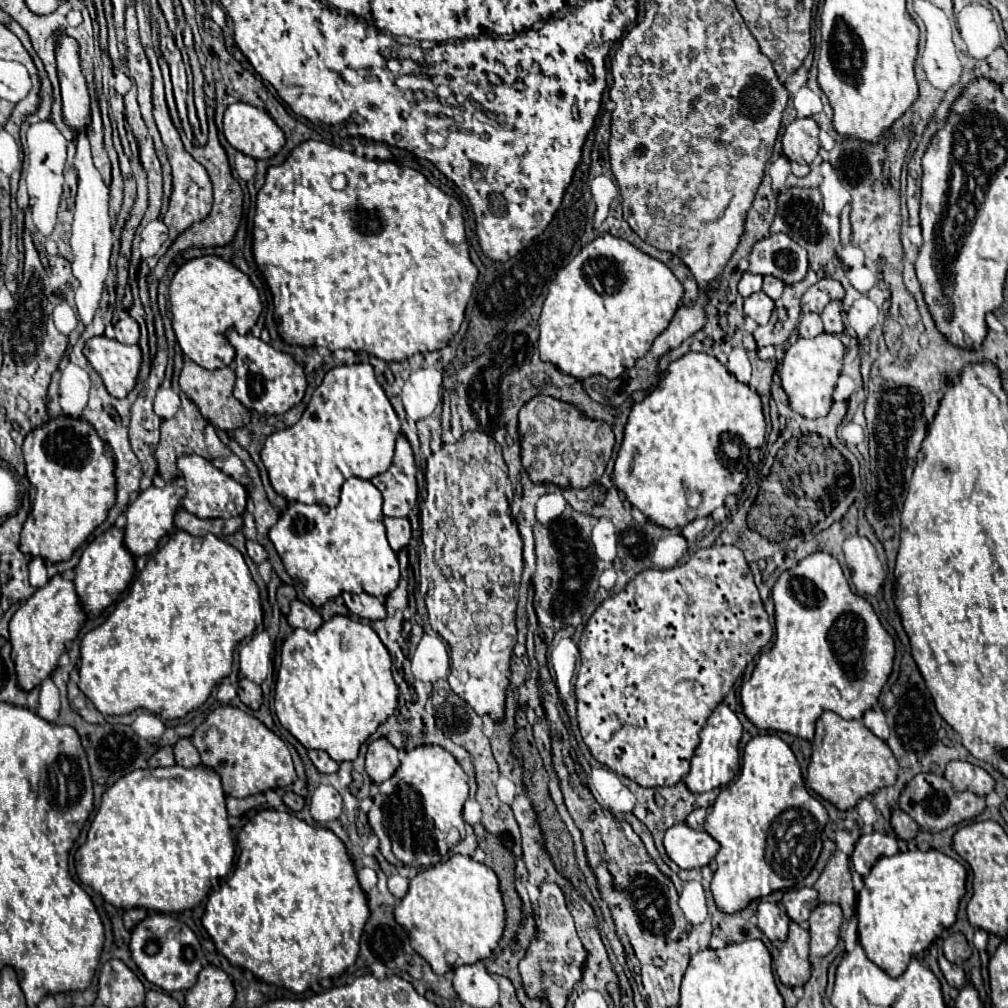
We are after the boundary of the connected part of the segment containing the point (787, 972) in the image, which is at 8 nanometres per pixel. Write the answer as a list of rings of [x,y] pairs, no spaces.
[[[789,923],[789,937],[779,951],[779,959],[775,963],[777,975],[783,985],[797,987],[805,985],[811,977],[809,963],[809,931],[801,929],[797,923]]]

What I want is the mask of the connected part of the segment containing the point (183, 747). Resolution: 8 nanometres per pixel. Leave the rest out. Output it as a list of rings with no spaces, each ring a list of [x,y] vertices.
[[[185,737],[179,739],[173,749],[175,749],[175,761],[177,761],[177,765],[181,765],[181,767],[197,767],[197,765],[201,765],[199,751],[191,743],[191,739],[185,739]]]

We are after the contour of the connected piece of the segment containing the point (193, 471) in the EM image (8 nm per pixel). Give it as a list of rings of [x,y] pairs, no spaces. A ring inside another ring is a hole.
[[[183,455],[177,461],[177,467],[181,471],[181,477],[185,479],[187,495],[183,499],[183,509],[199,519],[215,519],[223,517],[229,519],[234,515],[241,515],[247,505],[247,491],[229,475],[219,471],[211,461],[199,457],[199,455]]]

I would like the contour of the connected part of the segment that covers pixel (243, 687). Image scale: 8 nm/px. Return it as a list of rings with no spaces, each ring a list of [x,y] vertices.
[[[241,679],[239,681],[239,699],[251,707],[253,711],[257,711],[261,707],[261,701],[263,701],[263,691],[257,683],[251,683],[249,679]]]

